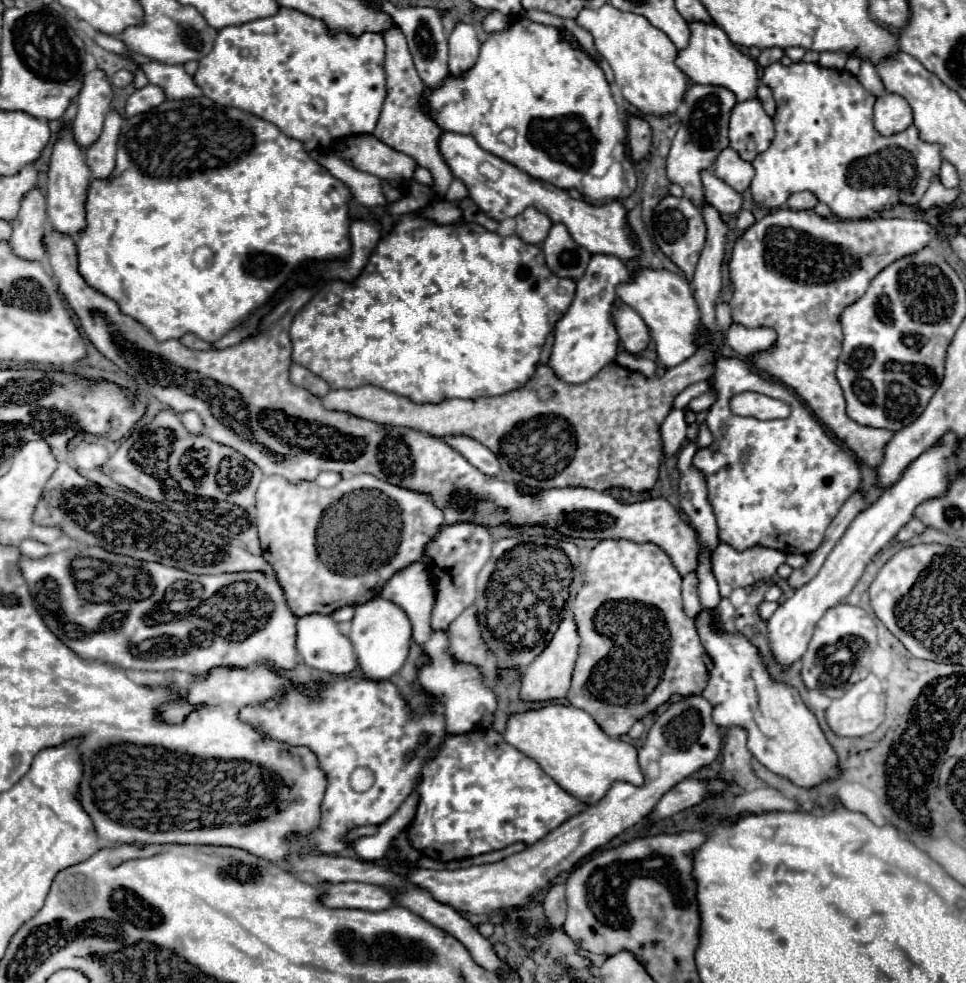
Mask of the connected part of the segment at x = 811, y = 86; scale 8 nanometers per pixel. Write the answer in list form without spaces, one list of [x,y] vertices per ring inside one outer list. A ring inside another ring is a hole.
[[[772,63],[764,69],[760,81],[772,89],[776,101],[776,137],[772,139],[770,147],[752,163],[756,175],[750,191],[758,205],[774,209],[784,205],[792,193],[810,191],[840,219],[858,221],[868,219],[874,213],[888,211],[900,203],[918,205],[932,179],[938,177],[942,165],[940,147],[922,141],[920,131],[914,125],[890,137],[880,135],[872,125],[872,107],[876,97],[866,91],[852,73],[826,69],[816,63],[792,63],[788,67],[782,63]]]

